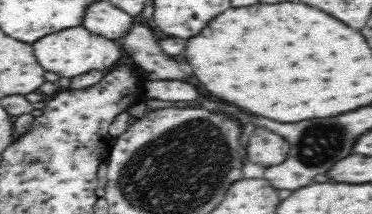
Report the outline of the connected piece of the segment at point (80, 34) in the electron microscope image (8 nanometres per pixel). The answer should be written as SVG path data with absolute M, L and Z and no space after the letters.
M85 27L62 29L61 33L51 33L47 37L41 37L32 46L37 53L39 65L45 71L57 73L59 77L77 77L77 75L83 75L89 71L107 71L121 59L121 49L115 41L93 35Z

